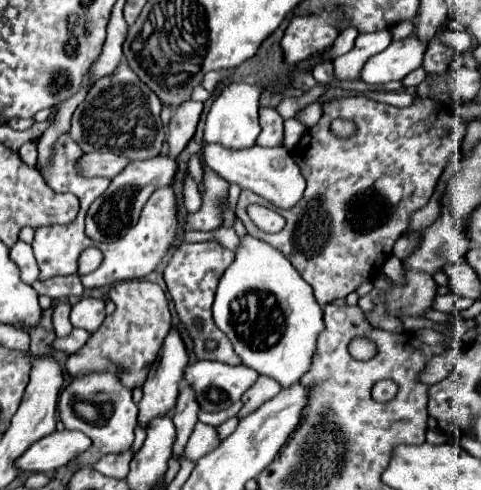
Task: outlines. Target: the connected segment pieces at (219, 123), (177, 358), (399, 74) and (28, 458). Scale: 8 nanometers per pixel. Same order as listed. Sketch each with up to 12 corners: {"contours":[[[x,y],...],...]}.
{"contours":[[[228,83],[204,127],[208,143],[254,145],[262,87]],[[170,329],[142,387],[140,427],[168,415],[188,365],[180,335]],[[420,39],[390,43],[360,73],[368,85],[402,81],[422,65]],[[54,431],[16,461],[18,473],[64,467],[92,441],[82,431]]]}

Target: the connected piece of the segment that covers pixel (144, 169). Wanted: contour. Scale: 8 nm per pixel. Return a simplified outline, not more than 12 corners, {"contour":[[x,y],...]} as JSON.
{"contour":[[134,161],[90,205],[86,235],[116,241],[136,225],[176,161]]}

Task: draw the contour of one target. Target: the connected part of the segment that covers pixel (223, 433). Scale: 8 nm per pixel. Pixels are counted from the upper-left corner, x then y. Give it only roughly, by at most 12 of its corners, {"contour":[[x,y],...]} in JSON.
{"contour":[[234,416],[216,428],[221,441],[234,432],[238,418]]}

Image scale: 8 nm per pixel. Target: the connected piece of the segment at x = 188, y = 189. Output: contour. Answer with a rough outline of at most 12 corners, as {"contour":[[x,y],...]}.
{"contour":[[190,173],[182,179],[186,209],[198,211],[200,189]]}

